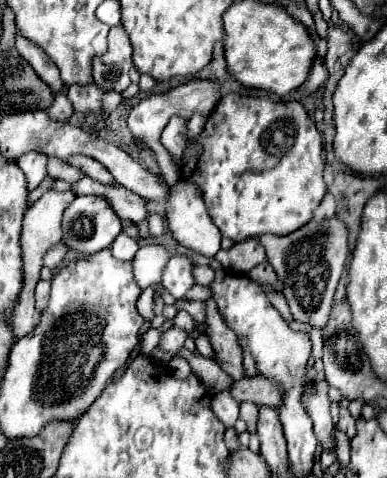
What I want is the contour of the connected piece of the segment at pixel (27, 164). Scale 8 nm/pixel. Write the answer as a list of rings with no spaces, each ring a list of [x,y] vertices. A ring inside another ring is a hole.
[[[28,152],[28,156],[22,156],[22,160],[18,160],[18,166],[22,168],[28,182],[28,192],[32,192],[46,178],[46,160],[48,158],[40,152]]]

